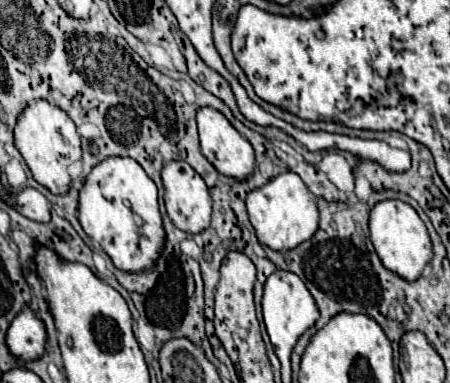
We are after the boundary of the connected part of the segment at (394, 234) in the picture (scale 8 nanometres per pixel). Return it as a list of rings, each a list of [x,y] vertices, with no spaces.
[[[386,199],[378,205],[374,205],[374,209],[370,213],[370,241],[374,245],[376,255],[380,257],[382,265],[406,281],[420,279],[422,269],[430,263],[430,259],[434,255],[432,241],[428,237],[424,221],[418,217],[418,213],[410,205],[406,205],[402,201]]]

